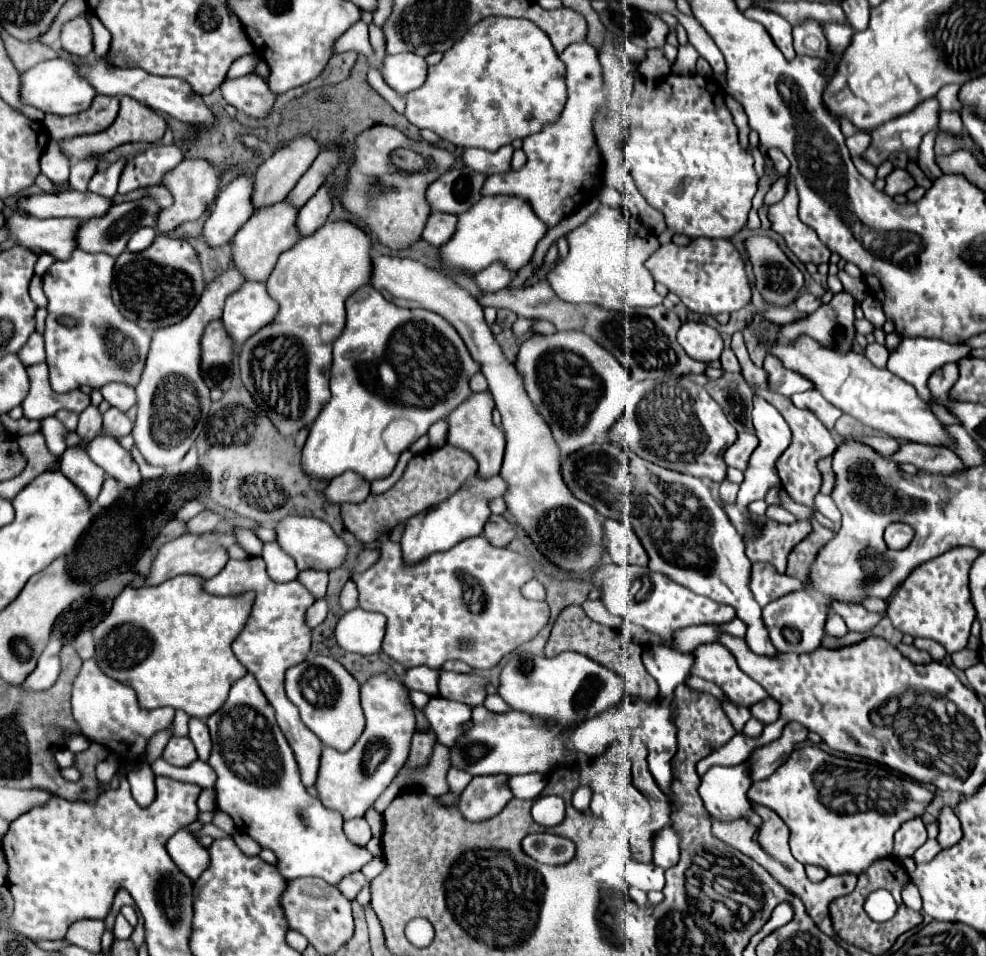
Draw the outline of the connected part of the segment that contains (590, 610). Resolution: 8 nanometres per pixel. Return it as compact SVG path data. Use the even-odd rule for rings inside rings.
M584 601L584 603L582 603L582 609L584 609L584 613L586 613L592 621L602 623L602 625L608 625L608 627L614 627L614 621L618 619L618 617L614 617L604 605L600 605L598 601Z

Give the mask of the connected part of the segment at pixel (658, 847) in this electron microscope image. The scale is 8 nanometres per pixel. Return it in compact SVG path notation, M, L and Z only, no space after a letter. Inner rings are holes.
M666 827L654 841L654 863L662 869L670 869L678 863L678 839L672 827Z

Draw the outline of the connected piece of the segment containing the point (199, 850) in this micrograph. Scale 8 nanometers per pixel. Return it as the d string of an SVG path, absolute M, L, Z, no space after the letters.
M190 831L174 833L166 843L168 855L184 871L190 881L196 881L204 867L208 867L208 851L192 837Z

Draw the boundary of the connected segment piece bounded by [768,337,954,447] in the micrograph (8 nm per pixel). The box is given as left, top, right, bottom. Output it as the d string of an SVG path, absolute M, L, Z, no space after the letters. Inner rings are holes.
M808 337L788 341L786 347L776 347L772 341L768 351L778 355L784 367L808 377L832 405L872 429L878 429L894 439L904 439L930 447L950 447L954 443L948 427L934 415L932 407L916 395L916 389L912 385L898 379L888 369L874 367L864 355L858 355L854 351L848 355L840 355L838 351L828 351L826 347L820 347Z

